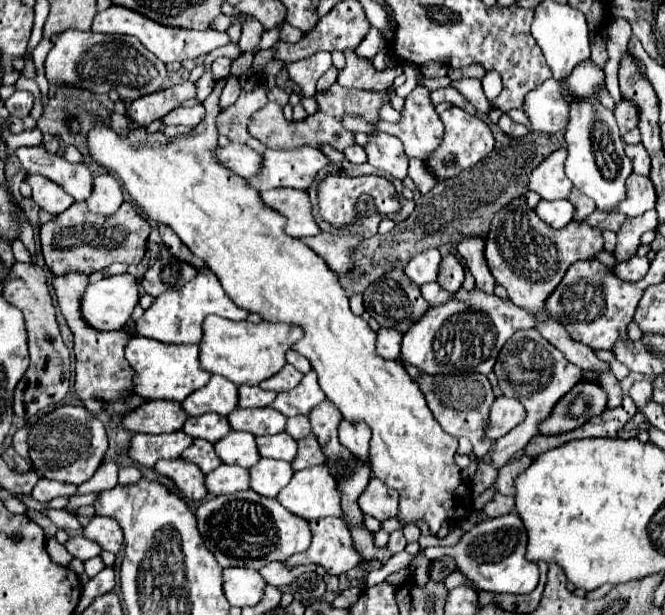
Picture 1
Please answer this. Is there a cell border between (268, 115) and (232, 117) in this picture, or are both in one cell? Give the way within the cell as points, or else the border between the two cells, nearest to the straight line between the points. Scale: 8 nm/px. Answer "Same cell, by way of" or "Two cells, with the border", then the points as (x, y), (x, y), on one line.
Two cells, with the border (266, 149), (262, 142), (250, 137), (248, 125), (250, 115), (270, 102)

